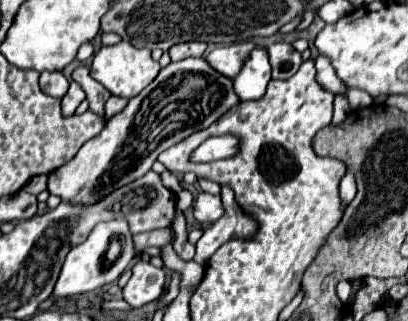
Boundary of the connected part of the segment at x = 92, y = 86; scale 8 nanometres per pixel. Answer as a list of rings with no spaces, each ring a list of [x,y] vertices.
[[[78,66],[72,72],[72,80],[78,82],[82,86],[82,90],[86,92],[86,98],[90,102],[90,110],[96,114],[104,114],[104,104],[110,98],[110,92],[106,92],[94,78],[90,78],[90,74],[82,74],[82,66]]]

